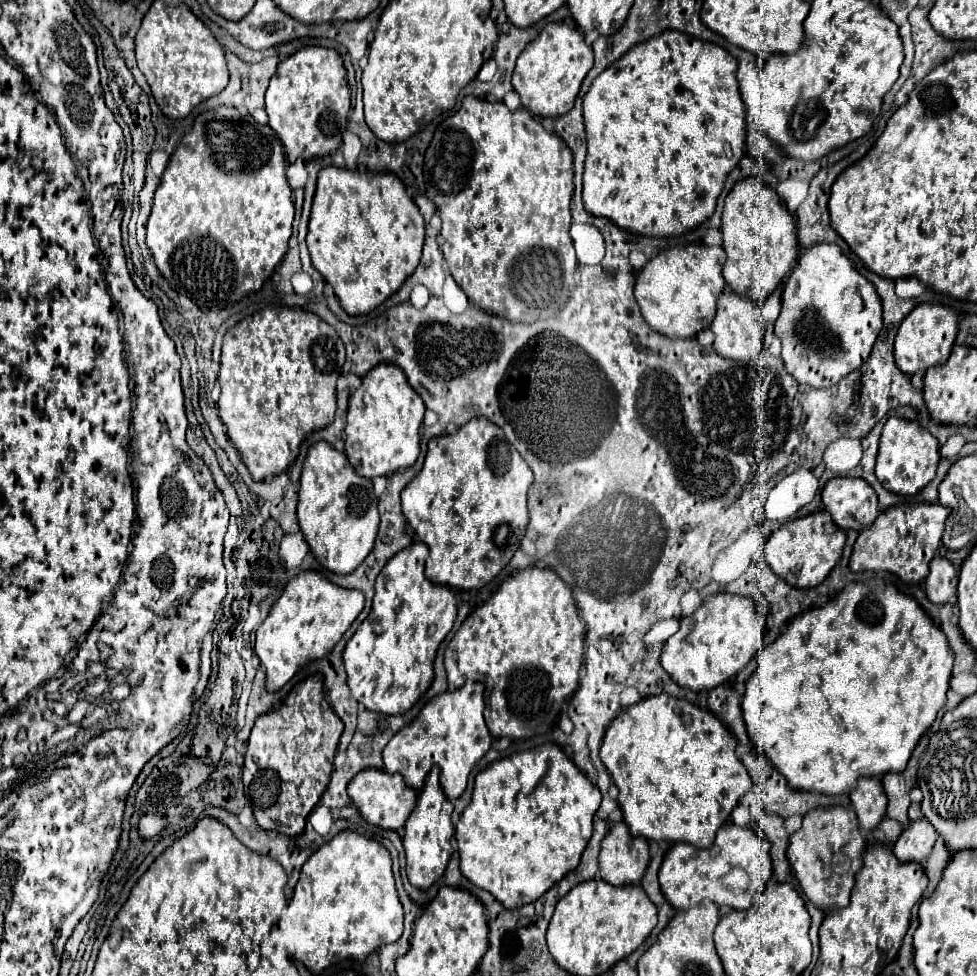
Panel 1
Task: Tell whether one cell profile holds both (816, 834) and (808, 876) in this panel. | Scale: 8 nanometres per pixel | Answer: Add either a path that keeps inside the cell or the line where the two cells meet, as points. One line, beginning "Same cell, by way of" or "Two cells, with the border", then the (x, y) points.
Same cell, by way of (808, 855)

